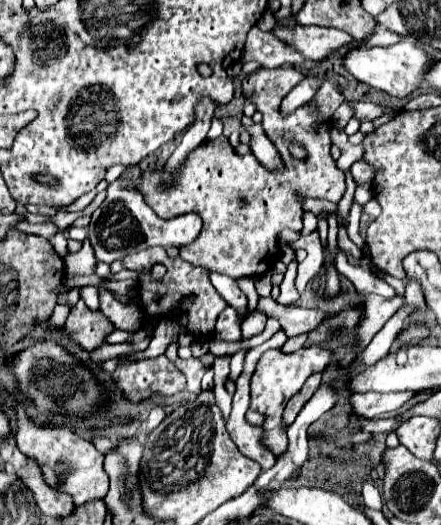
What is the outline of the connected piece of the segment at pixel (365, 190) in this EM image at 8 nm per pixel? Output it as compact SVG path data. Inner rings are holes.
M370 183L356 187L355 199L354 199L355 202L364 205L372 198L373 198L373 193Z

